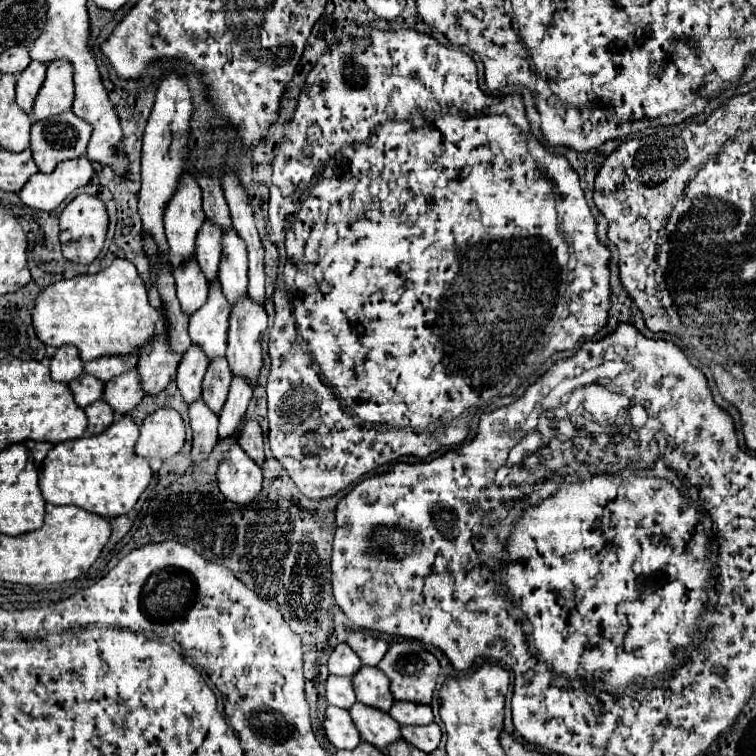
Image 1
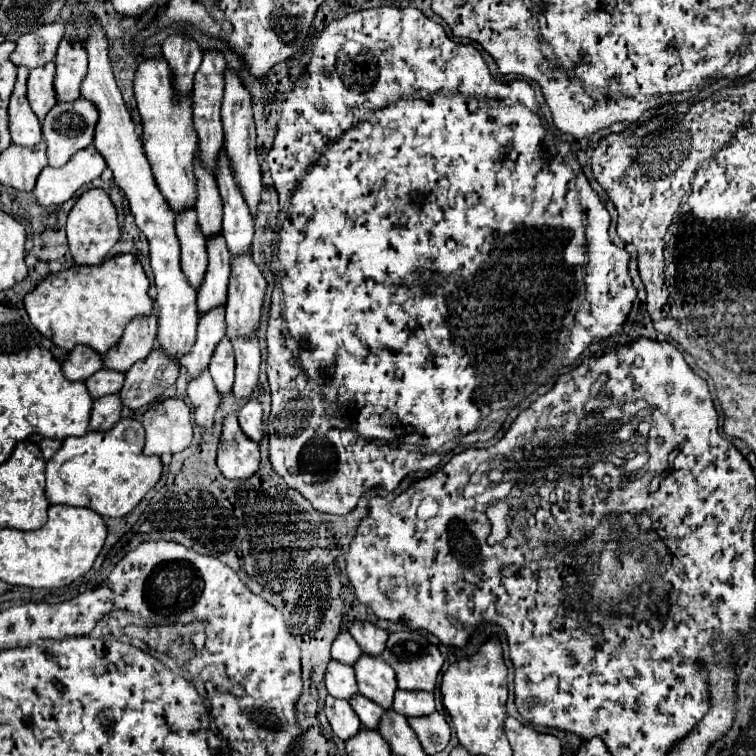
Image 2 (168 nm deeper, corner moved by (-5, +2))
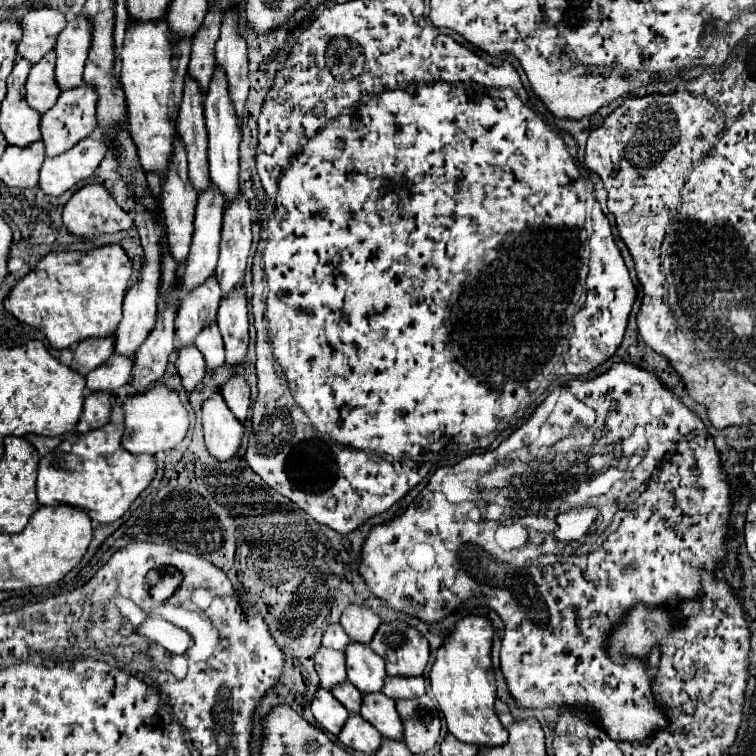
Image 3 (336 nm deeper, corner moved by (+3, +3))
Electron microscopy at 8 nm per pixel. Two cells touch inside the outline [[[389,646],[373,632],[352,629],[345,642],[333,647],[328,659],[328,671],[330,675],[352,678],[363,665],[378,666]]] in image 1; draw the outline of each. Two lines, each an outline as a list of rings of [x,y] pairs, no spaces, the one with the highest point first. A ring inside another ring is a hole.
[[[357,629],[350,631],[345,643],[355,651],[366,666],[378,666],[390,646],[385,640],[377,638],[373,632]]]
[[[345,642],[335,645],[329,655],[328,671],[330,675],[339,675],[352,678],[362,668],[363,663],[350,646]]]

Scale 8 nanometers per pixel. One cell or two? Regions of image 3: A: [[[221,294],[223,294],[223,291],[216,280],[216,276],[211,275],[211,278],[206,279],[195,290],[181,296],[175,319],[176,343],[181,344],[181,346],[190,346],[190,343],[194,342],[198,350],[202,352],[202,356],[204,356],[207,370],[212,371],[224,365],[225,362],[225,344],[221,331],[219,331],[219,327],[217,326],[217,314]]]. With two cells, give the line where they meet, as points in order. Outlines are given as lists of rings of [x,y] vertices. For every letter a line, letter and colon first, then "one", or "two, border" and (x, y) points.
A: two, border (216, 320), (212, 320), (195, 337), (194, 341)

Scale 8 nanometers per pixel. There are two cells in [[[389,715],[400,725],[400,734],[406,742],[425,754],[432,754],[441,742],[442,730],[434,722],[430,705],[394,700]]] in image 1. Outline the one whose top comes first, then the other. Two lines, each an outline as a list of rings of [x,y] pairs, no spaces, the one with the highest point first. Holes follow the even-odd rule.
[[[394,700],[389,715],[400,727],[427,725],[434,722],[434,714],[430,705],[419,702]]]
[[[436,722],[419,726],[400,727],[400,734],[406,742],[425,754],[432,754],[441,742],[442,730]]]

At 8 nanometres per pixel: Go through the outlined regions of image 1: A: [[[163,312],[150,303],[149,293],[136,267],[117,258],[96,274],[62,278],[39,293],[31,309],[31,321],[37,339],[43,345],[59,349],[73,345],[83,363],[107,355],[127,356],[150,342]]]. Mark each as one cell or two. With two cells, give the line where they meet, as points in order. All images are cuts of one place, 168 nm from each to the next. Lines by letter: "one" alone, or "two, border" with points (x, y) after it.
A: one

